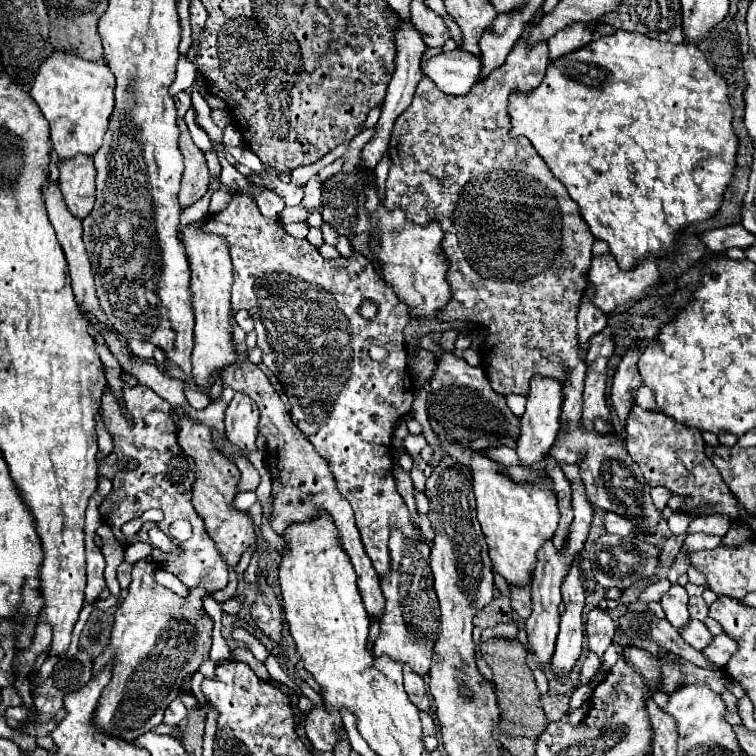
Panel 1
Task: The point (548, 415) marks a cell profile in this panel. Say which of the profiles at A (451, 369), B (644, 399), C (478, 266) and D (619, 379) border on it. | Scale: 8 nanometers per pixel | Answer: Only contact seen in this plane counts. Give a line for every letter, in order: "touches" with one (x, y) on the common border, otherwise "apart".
A: touches (519, 429)
B: apart
C: touches (562, 389)
D: apart

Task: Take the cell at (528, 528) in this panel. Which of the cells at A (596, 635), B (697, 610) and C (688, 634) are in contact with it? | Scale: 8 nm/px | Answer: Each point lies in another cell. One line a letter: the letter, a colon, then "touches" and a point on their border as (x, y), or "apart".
A: apart
B: apart
C: apart

